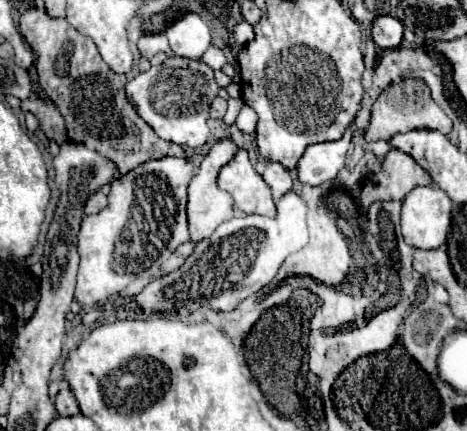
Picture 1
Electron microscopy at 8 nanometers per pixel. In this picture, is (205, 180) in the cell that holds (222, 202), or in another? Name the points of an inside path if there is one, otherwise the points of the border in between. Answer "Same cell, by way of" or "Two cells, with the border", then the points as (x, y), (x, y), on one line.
Same cell, by way of (210, 193)

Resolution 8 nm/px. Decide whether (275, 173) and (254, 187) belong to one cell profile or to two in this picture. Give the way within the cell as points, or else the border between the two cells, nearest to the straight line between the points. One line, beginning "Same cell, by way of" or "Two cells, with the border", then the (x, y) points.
Two cells, with the border (262, 176), (264, 178), (264, 181), (269, 185), (269, 188), (271, 189), (273, 200), (276, 201)

